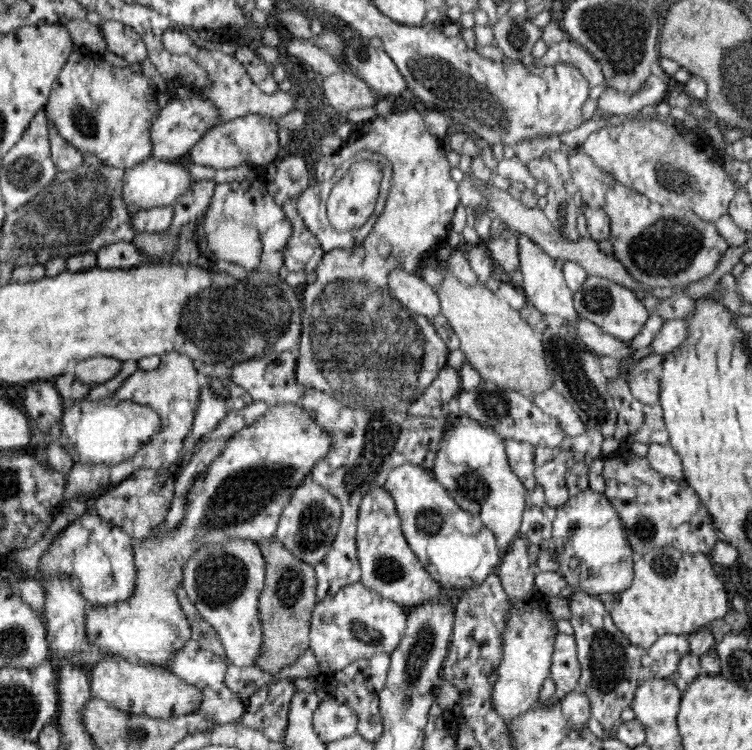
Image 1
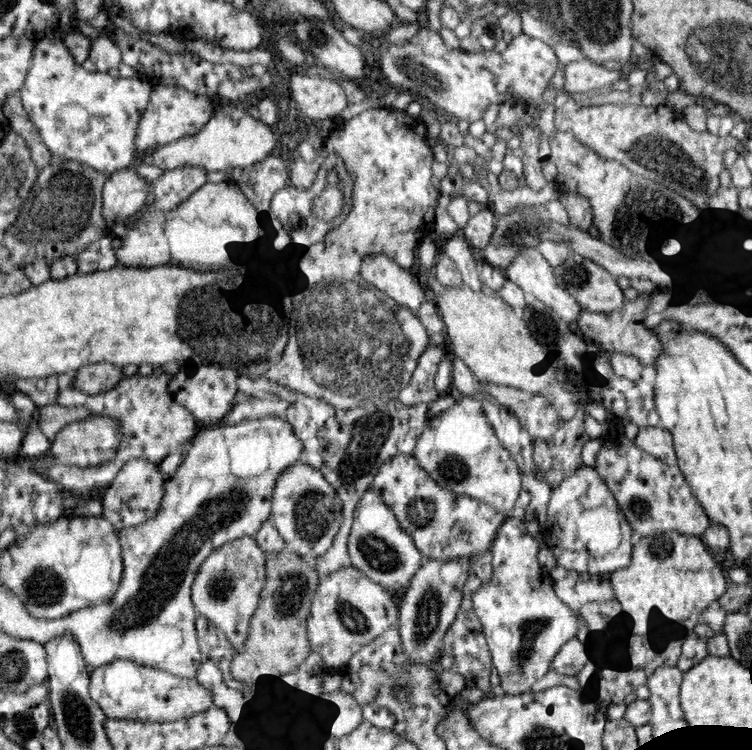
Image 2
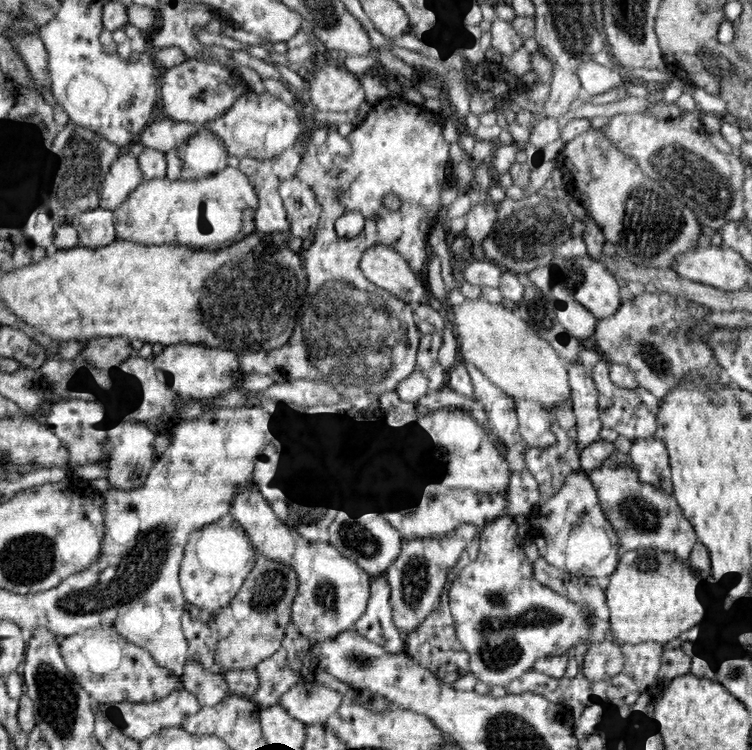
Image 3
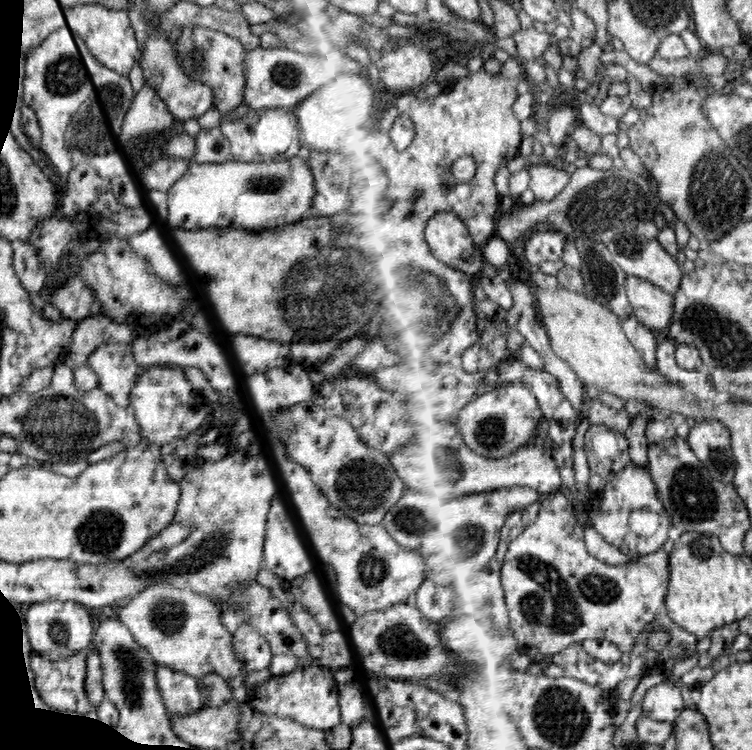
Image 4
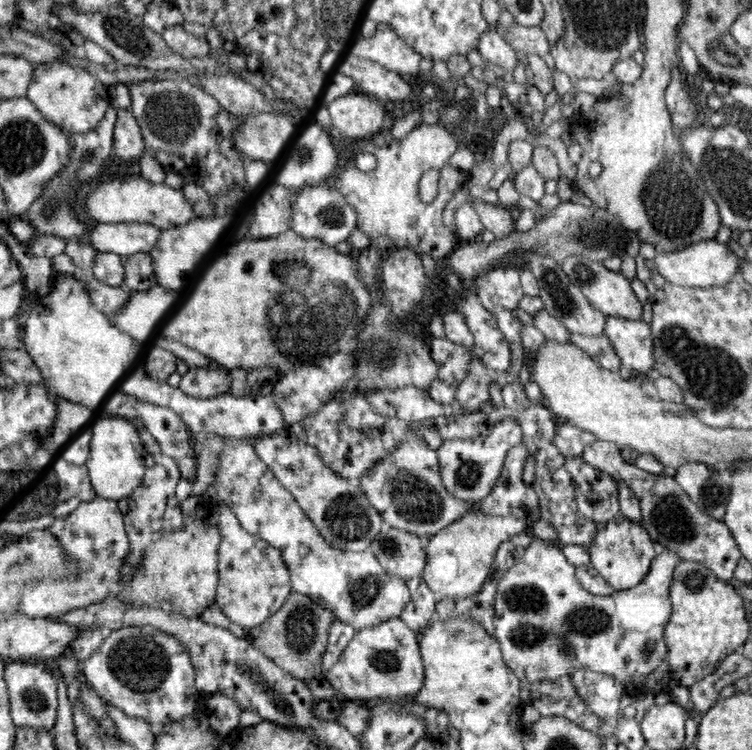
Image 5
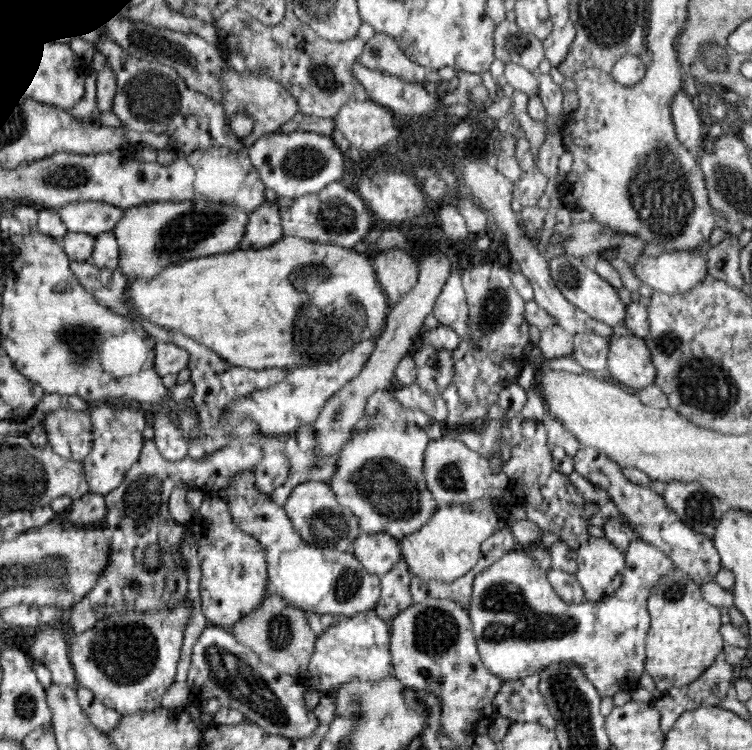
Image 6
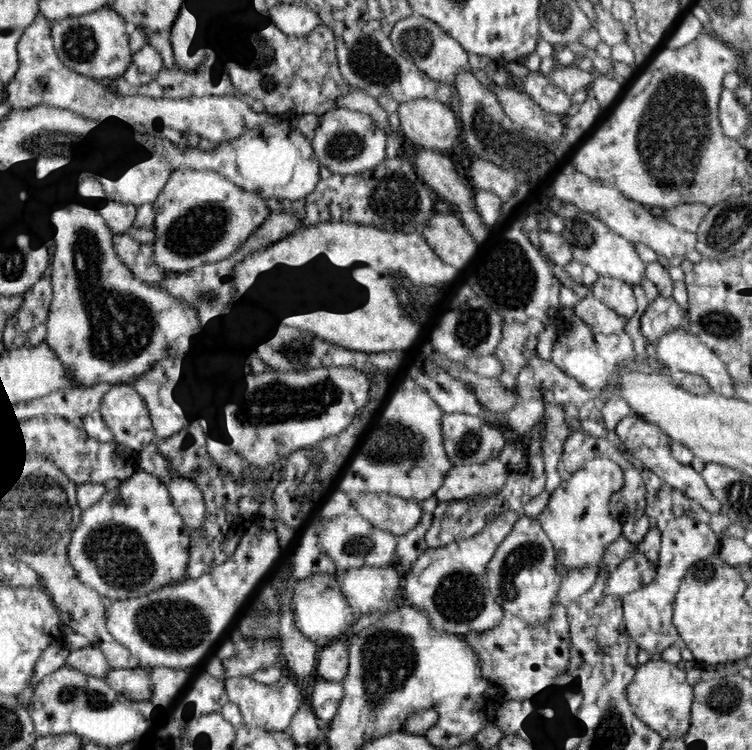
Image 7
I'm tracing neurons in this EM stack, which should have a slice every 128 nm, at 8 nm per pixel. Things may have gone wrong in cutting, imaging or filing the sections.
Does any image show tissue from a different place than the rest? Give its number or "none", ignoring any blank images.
none

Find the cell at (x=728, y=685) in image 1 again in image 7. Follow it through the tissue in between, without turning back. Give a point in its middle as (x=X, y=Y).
(x=738, y=745)

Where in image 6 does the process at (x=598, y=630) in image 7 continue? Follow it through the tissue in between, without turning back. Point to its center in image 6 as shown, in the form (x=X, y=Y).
(x=573, y=701)

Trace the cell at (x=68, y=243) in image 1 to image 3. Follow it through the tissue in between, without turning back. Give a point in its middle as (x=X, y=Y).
(x=79, y=159)

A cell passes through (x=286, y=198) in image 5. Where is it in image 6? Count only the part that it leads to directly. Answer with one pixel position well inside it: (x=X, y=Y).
(x=265, y=228)

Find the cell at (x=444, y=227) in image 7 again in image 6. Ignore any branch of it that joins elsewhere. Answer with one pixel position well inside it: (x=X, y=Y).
(x=397, y=273)

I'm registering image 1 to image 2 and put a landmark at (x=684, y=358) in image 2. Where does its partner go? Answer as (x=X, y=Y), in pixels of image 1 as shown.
(x=700, y=382)

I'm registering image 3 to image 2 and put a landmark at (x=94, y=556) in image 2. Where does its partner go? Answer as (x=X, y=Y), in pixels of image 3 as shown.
(x=80, y=530)

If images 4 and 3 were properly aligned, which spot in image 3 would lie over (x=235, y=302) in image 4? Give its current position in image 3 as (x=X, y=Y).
(x=185, y=313)

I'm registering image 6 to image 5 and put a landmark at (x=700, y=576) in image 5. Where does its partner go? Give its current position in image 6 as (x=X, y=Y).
(x=677, y=582)

